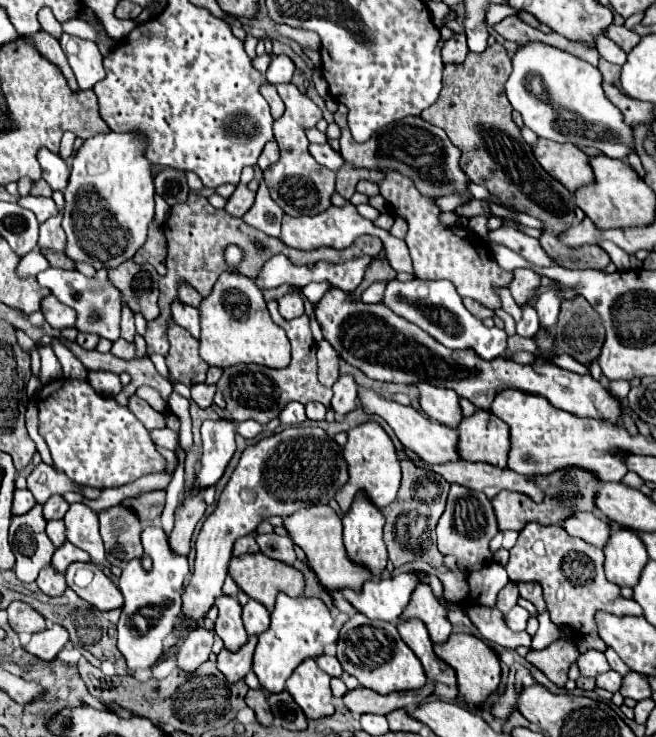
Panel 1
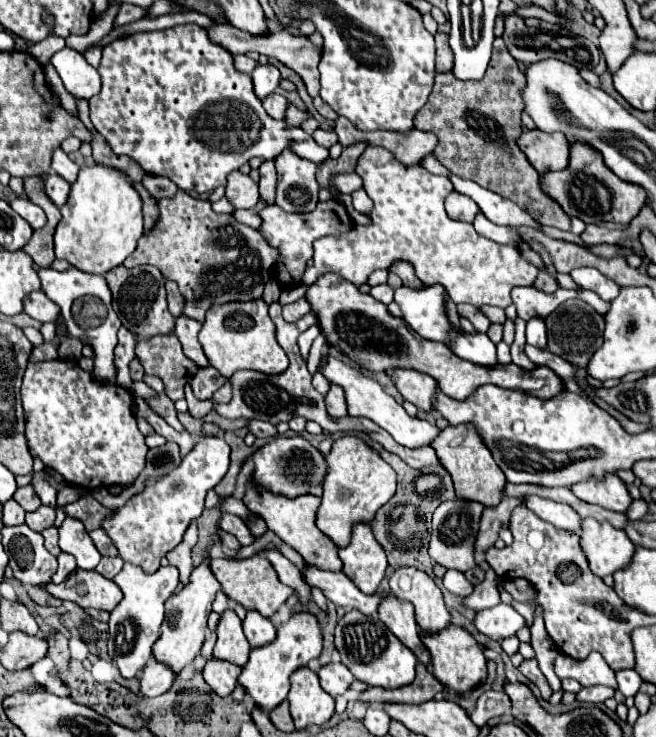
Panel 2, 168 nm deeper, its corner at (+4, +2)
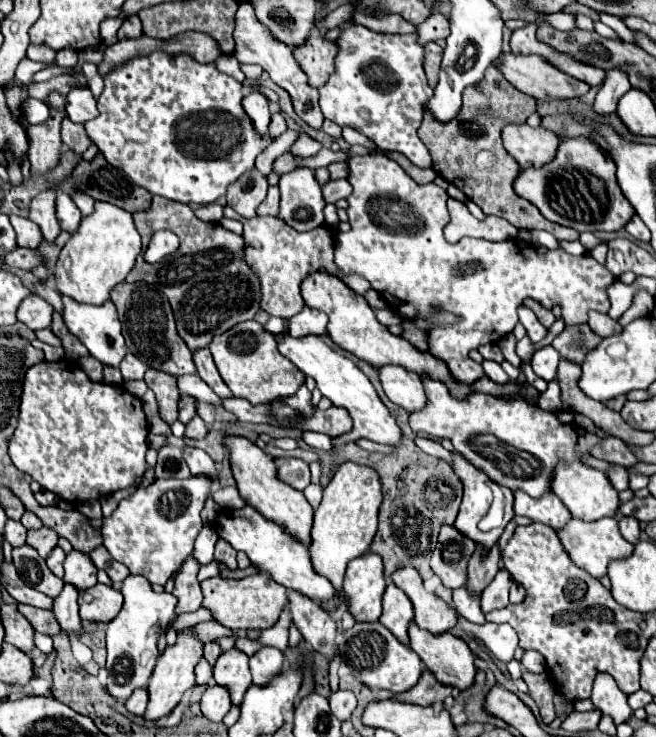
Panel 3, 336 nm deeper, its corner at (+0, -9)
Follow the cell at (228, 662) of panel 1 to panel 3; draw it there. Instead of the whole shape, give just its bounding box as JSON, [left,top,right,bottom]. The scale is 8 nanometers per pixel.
[201,685,231,721]

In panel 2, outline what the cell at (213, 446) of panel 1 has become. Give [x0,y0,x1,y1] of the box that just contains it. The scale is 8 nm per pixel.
[101,436,227,574]

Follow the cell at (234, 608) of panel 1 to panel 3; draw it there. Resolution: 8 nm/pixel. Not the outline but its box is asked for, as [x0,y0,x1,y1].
[213,647,251,705]

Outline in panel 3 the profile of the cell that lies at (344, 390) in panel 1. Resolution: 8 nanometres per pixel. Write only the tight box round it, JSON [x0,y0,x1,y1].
[305,407,351,437]

